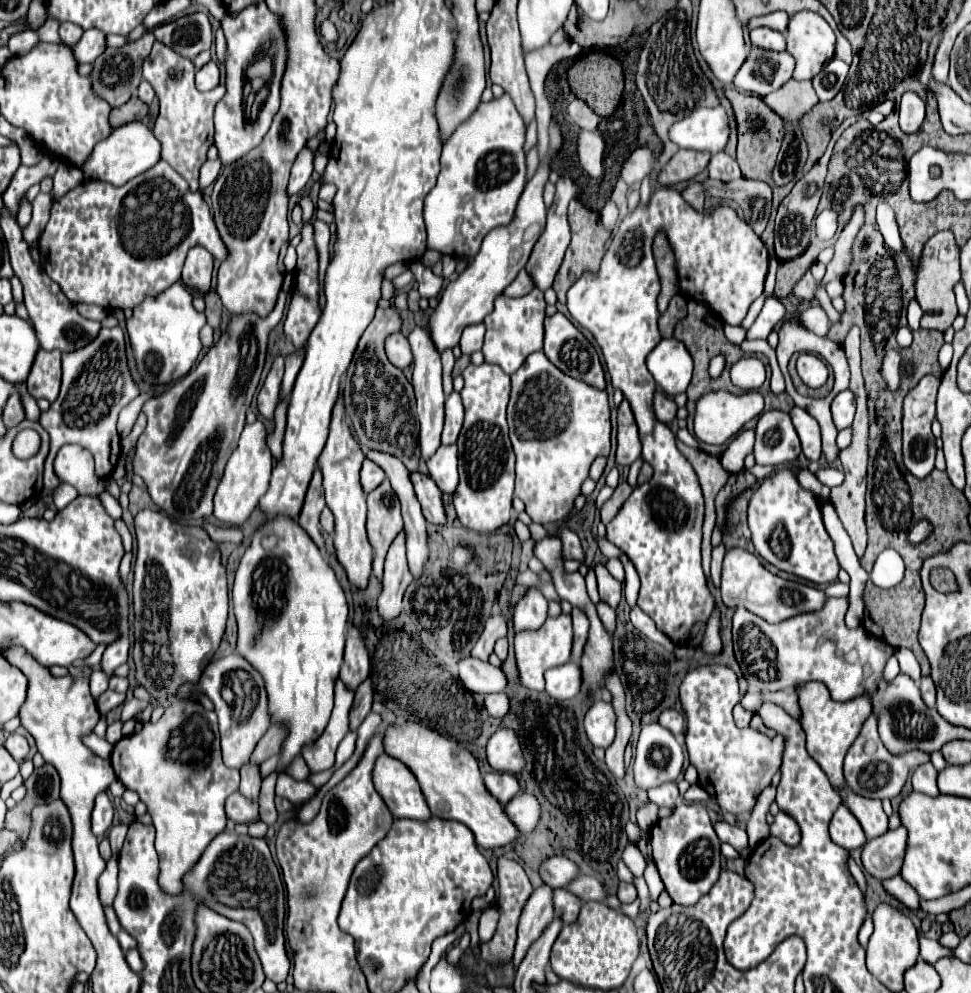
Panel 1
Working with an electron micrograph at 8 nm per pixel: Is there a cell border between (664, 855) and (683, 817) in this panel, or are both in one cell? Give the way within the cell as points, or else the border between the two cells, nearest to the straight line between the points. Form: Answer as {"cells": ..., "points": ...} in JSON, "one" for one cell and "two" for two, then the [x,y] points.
{"cells":"one","points":[[670,834]]}

